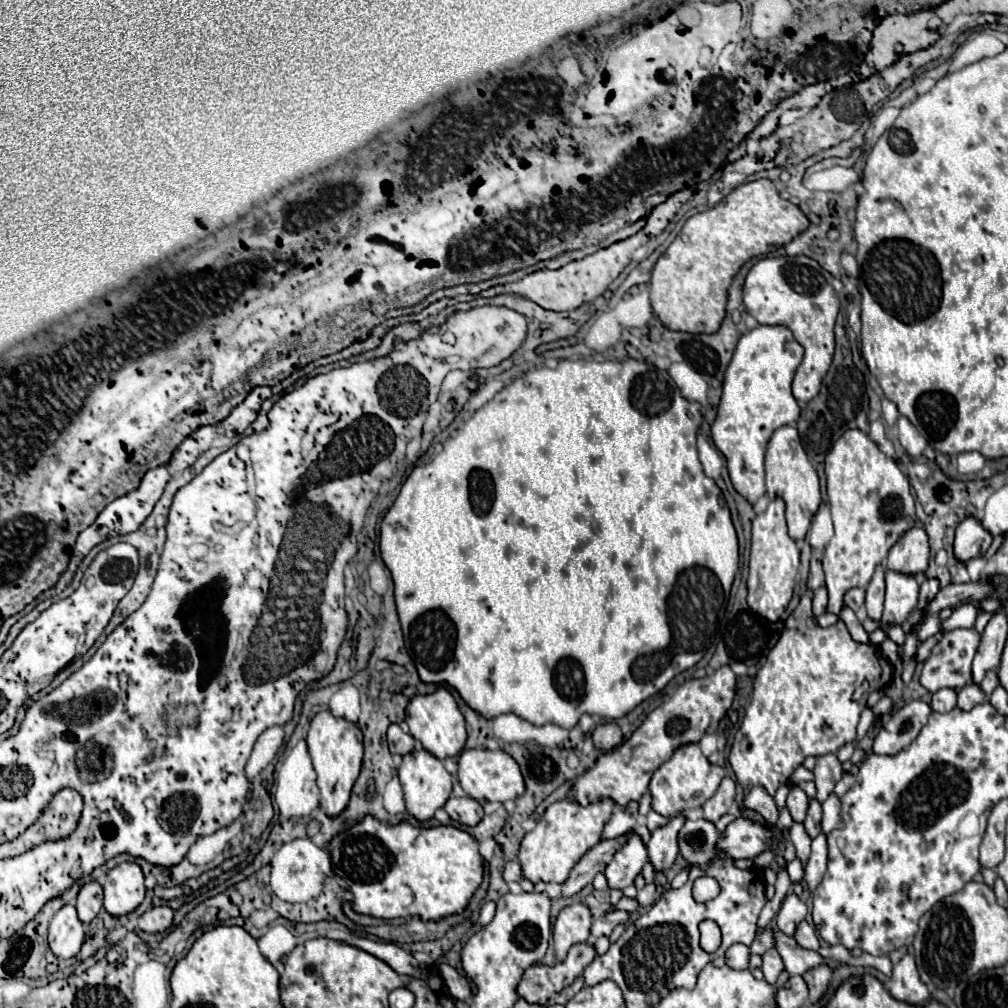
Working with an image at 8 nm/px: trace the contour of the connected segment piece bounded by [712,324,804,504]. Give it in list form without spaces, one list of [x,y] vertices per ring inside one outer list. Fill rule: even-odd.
[[[756,326],[748,330],[736,344],[734,356],[724,372],[722,396],[712,424],[712,440],[726,456],[726,466],[734,488],[754,504],[766,494],[764,484],[764,452],[772,432],[784,424],[792,424],[800,416],[800,406],[792,396],[790,384],[804,348],[796,342],[786,326]]]

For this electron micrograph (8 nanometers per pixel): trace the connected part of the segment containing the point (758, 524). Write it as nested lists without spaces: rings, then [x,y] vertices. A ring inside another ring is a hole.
[[[772,498],[768,508],[752,520],[752,548],[750,548],[750,574],[747,579],[747,604],[760,616],[776,622],[794,592],[794,580],[800,566],[800,550],[790,538],[784,520],[784,500]]]

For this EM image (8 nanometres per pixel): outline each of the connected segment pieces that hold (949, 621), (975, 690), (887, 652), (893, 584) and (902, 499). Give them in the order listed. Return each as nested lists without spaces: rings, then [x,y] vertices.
[[[964,602],[958,608],[954,608],[954,612],[952,612],[950,618],[946,618],[942,622],[942,628],[946,632],[950,632],[954,628],[972,628],[976,616],[978,616],[978,608],[972,602]]]
[[[968,684],[958,692],[958,708],[960,710],[972,710],[976,704],[982,704],[986,696],[980,692],[978,684]]]
[[[889,637],[880,645],[882,655],[891,663],[895,663],[899,656],[897,654],[898,645],[892,641]]]
[[[888,570],[882,622],[904,626],[908,614],[918,604],[918,588],[920,588],[920,584],[914,574],[902,574],[902,572]]]
[[[862,430],[844,432],[840,436],[840,440],[836,440],[832,450],[828,452],[828,456],[826,456],[826,492],[828,492],[828,502],[830,502],[830,510],[832,510],[834,536],[826,546],[822,564],[824,564],[826,588],[828,588],[828,596],[830,596],[828,612],[838,614],[844,606],[844,602],[842,602],[844,592],[854,586],[866,588],[868,582],[872,580],[876,566],[888,556],[888,550],[894,546],[894,542],[908,528],[918,524],[918,518],[914,512],[914,498],[910,494],[910,482],[908,482],[906,474]]]

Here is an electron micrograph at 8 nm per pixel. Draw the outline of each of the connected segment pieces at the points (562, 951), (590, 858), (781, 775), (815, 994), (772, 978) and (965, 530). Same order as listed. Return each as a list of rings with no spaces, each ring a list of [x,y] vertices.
[[[572,904],[566,906],[552,928],[554,934],[554,948],[558,960],[564,960],[568,954],[570,946],[576,942],[586,942],[590,936],[590,924],[592,924],[592,914],[586,904]]]
[[[624,836],[614,838],[614,840],[602,840],[594,848],[590,848],[580,858],[580,862],[572,868],[570,878],[562,884],[562,896],[564,898],[574,896],[586,884],[590,884],[594,880],[594,876],[606,868],[606,864],[612,860],[616,850],[620,850],[620,844],[624,844]]]
[[[804,595],[798,608],[786,618],[776,646],[754,678],[752,700],[734,736],[732,752],[728,758],[738,782],[746,788],[762,786],[768,790],[768,794],[774,794],[776,788],[780,784],[786,784],[790,774],[808,756],[824,756],[828,752],[838,752],[844,744],[852,744],[856,740],[860,712],[866,706],[870,692],[882,688],[882,672],[882,656],[872,644],[852,640],[842,620],[834,626],[820,628],[812,614],[812,596]]]
[[[820,964],[812,970],[808,970],[806,974],[802,974],[802,978],[804,978],[804,982],[808,984],[808,990],[810,990],[810,1002],[818,1002],[822,998],[822,994],[828,988],[830,976],[832,976],[832,968],[826,966],[826,964]]]
[[[770,948],[770,950],[762,956],[762,960],[764,960],[764,964],[762,964],[764,980],[766,980],[768,984],[776,984],[778,974],[784,970],[784,964],[782,964],[782,960],[780,960],[780,954],[778,954],[774,948]]]
[[[972,516],[962,520],[956,528],[956,540],[954,540],[954,552],[958,560],[978,558],[982,556],[988,546],[992,544],[992,534]]]

